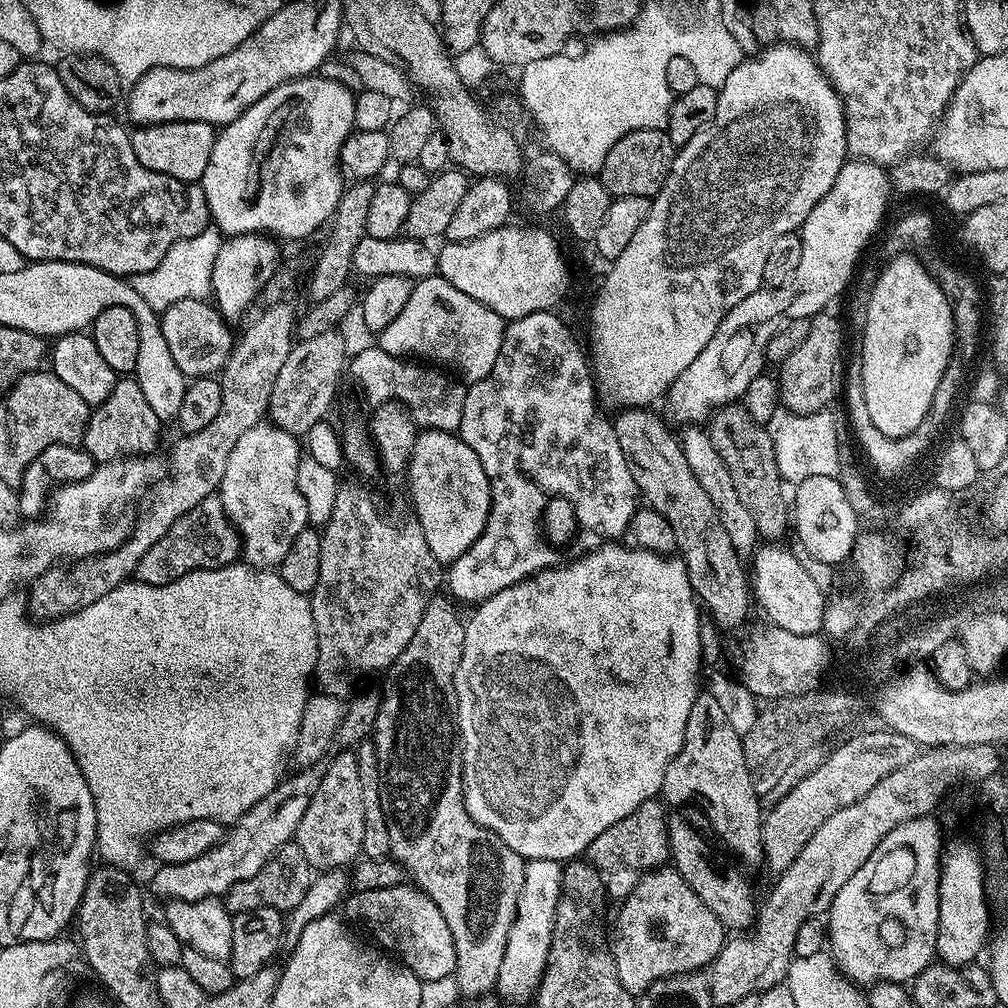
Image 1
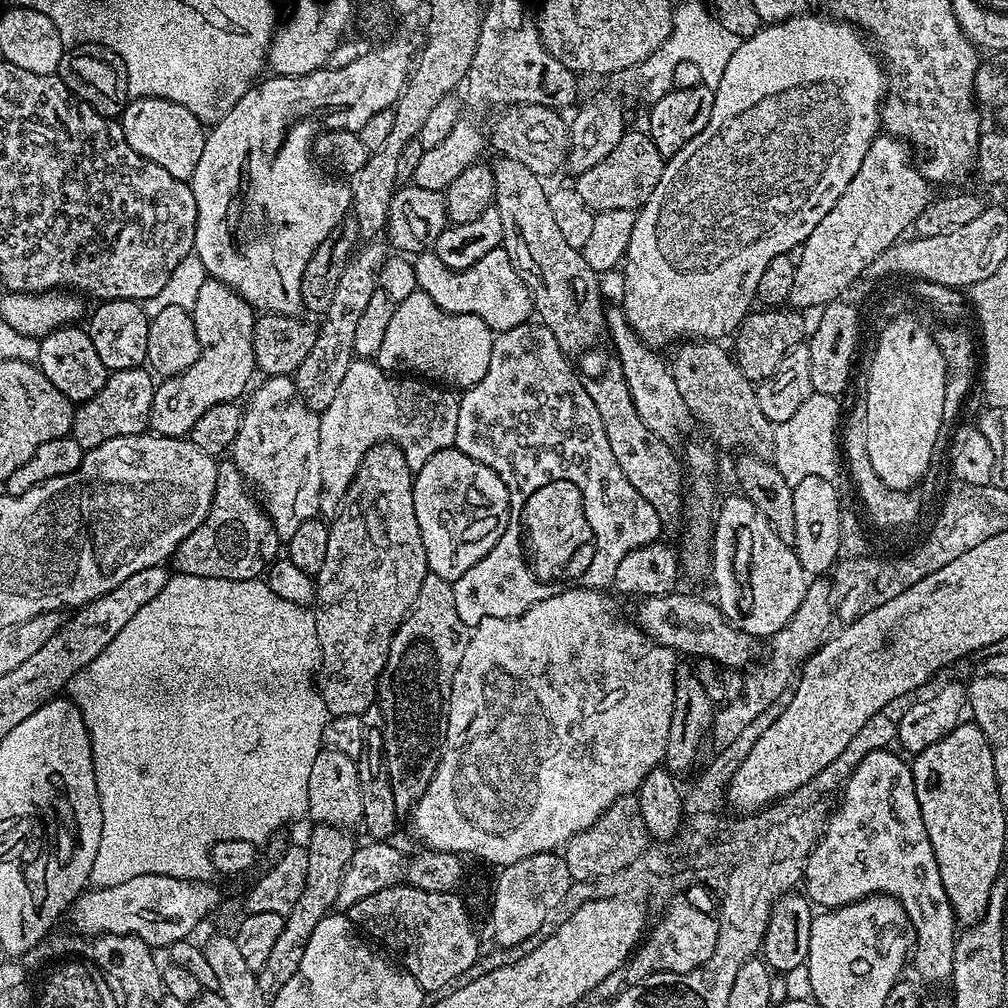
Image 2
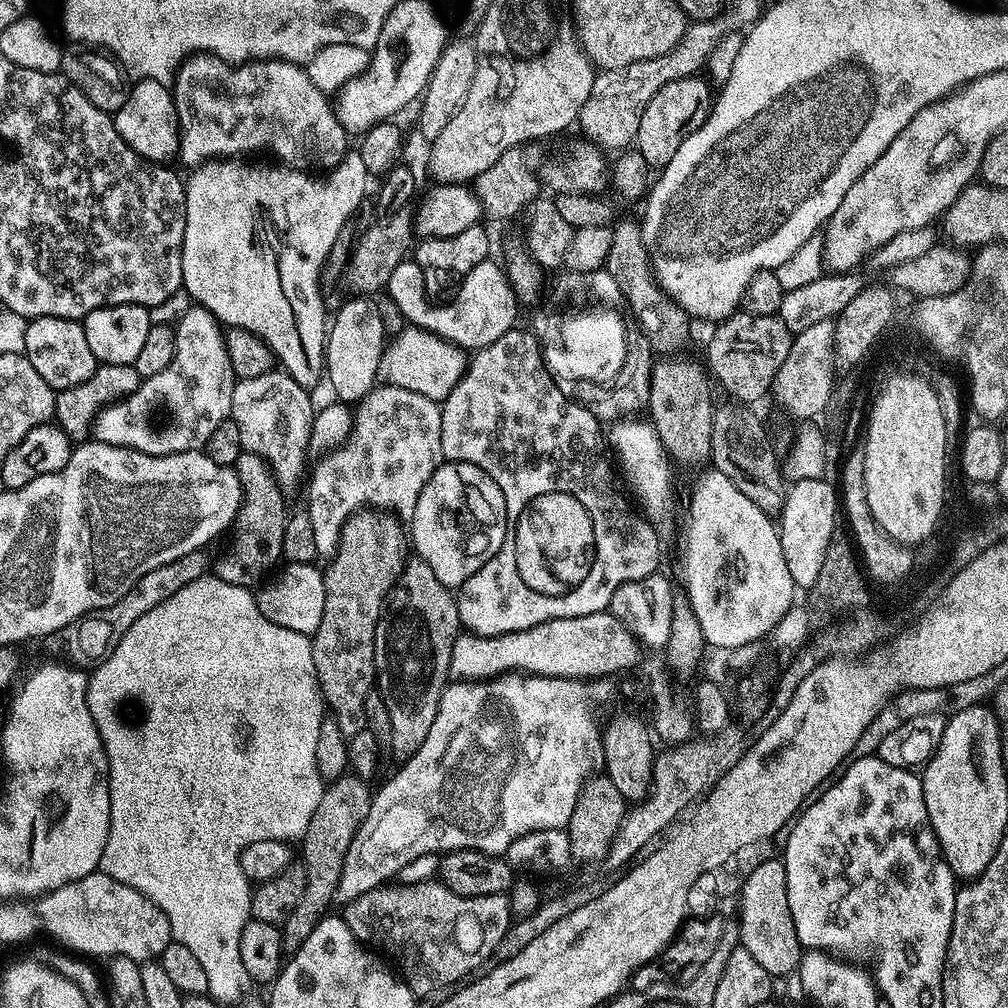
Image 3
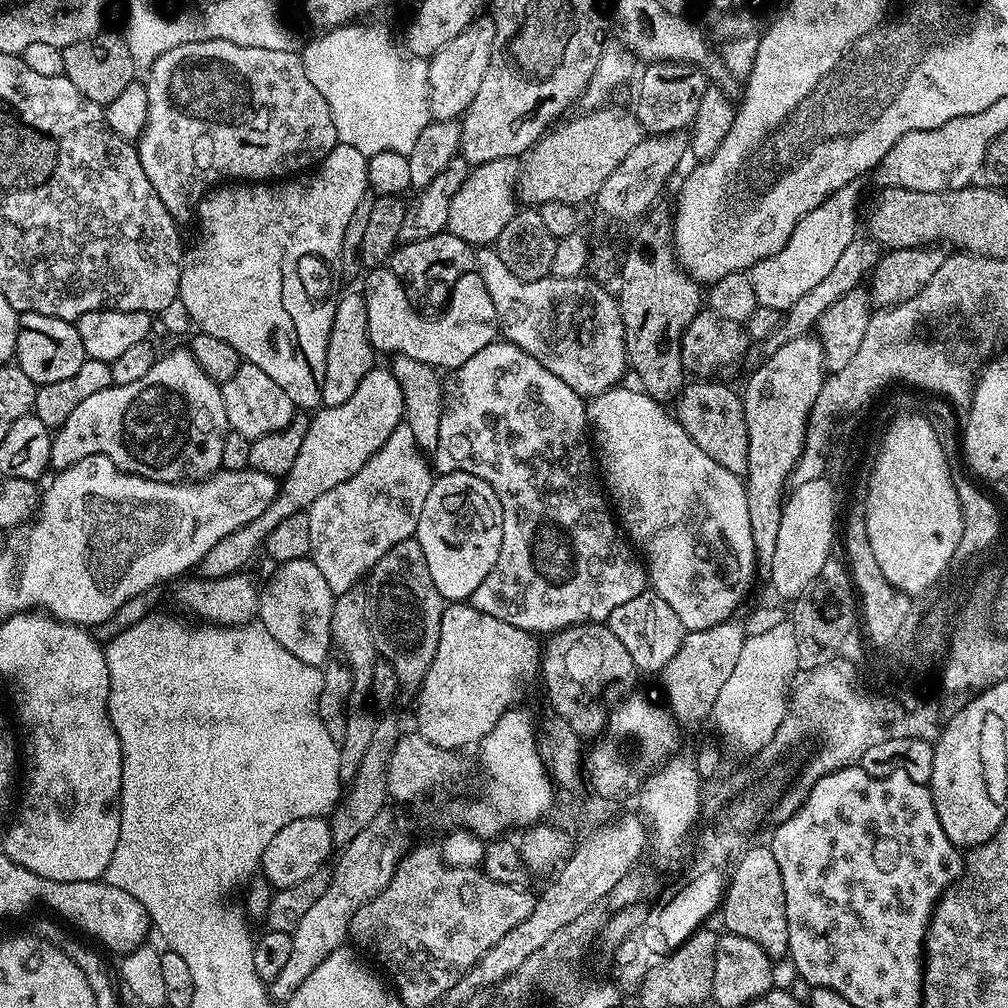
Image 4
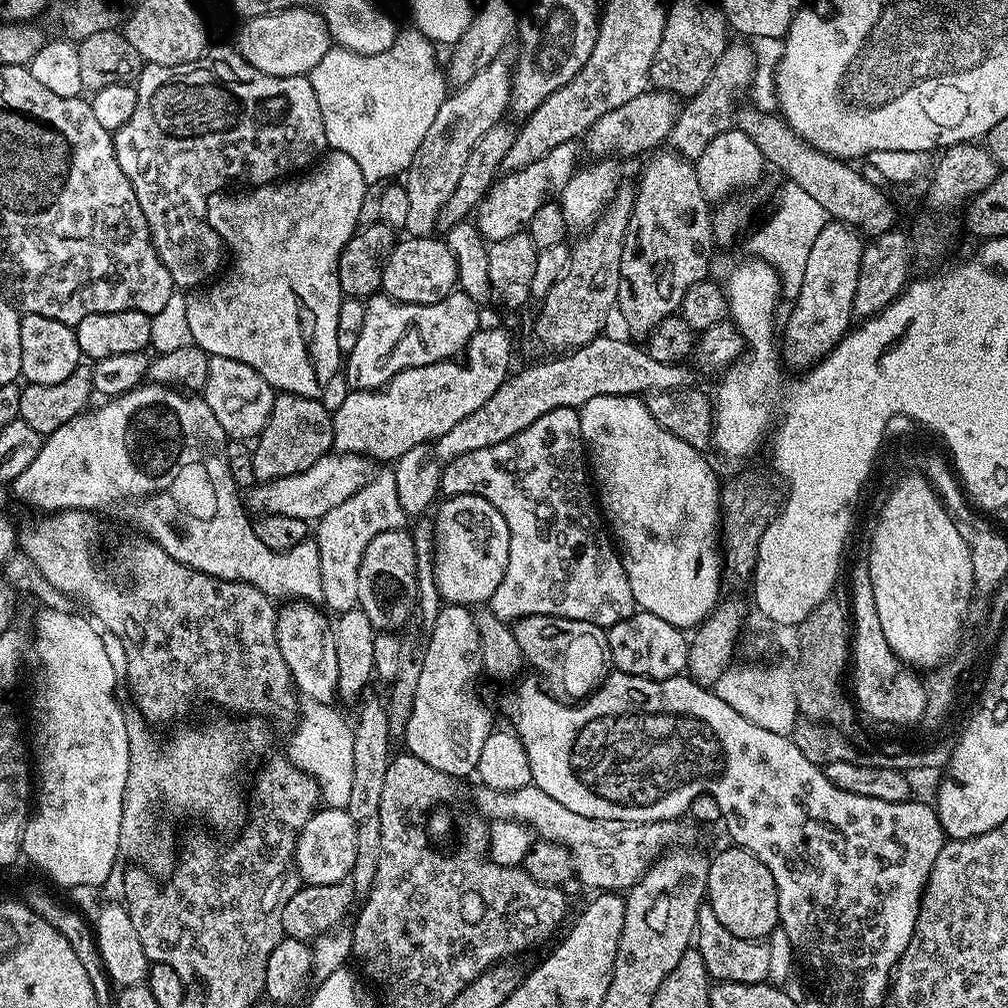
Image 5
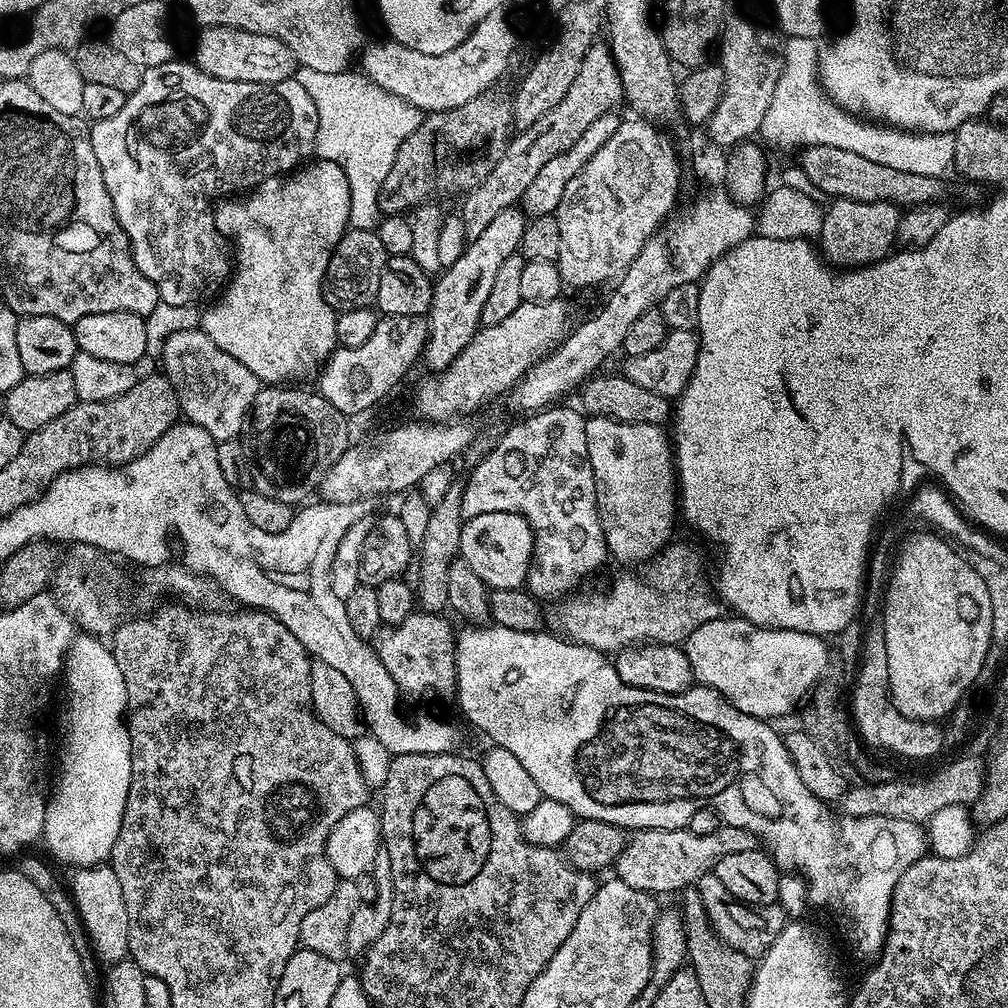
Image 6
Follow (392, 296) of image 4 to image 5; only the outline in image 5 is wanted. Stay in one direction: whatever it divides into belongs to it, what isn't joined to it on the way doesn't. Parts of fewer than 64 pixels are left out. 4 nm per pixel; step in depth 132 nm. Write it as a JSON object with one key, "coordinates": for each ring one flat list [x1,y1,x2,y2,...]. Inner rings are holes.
{"coordinates":[[454,290,446,298,433,304,403,304,383,294,367,297,364,305,366,322,362,322,362,334,358,334,358,342,354,342,354,350,346,353,348,365,345,368,343,365,342,368,344,379,353,389,370,390,382,387,402,370,459,357,467,349,472,335,481,327,480,312,476,308,479,308,477,301,459,290]]}

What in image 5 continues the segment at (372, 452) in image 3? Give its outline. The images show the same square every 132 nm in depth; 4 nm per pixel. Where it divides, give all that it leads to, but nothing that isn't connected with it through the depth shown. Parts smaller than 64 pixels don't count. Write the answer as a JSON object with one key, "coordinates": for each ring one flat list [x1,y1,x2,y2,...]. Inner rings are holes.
{"coordinates":[[380,470,358,494,350,494,346,502,334,506,330,514,315,521,314,539,318,546,320,573,322,574,322,604,329,613,339,614,358,605,358,566,370,538,386,530,404,528,406,515,398,500,395,474]]}

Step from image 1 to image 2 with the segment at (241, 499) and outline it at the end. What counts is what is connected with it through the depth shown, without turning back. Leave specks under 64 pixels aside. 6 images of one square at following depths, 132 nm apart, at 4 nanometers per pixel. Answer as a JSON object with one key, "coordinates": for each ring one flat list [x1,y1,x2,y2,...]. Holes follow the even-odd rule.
{"coordinates":[[269,376,261,381,247,397,248,408,246,404,238,438,230,449,230,458,258,493,263,511,272,519,272,529,279,534,281,541,287,542,302,522,317,519,320,512,320,417,304,401,292,376]]}

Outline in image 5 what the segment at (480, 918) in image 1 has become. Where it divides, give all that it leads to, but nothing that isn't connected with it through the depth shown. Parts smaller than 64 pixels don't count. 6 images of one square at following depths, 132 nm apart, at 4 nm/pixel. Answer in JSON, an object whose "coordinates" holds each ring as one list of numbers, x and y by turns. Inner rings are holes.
{"coordinates":[[386,530,370,538,358,566,358,606,377,630,400,630,413,619,416,610,415,544,411,531]]}

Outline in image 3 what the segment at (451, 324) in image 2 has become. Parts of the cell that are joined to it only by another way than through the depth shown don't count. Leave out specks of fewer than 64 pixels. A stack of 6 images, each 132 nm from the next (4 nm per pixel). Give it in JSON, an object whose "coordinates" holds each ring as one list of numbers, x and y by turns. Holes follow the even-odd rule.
{"coordinates":[[406,326,391,341,390,364,391,360,391,384,402,386,406,390,414,390,426,398,442,402,448,397,450,390,458,386,468,368,469,357,465,349,426,331,425,328]]}

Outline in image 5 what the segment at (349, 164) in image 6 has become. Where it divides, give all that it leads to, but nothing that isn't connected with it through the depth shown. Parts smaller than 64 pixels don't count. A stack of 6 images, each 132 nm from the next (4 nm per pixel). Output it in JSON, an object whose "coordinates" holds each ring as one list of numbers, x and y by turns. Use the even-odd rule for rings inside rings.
{"coordinates":[[405,28,380,54,358,55,331,47,308,75,322,110,329,147,346,154,369,184,389,181,407,171,448,95,447,81,436,68,435,45,418,29]]}

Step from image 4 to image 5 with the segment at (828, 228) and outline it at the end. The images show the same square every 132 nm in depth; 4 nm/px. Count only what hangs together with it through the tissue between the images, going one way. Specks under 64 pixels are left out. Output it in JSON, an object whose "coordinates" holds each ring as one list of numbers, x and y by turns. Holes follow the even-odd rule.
{"coordinates":[[791,182,785,185,778,196,775,210,749,238,747,253,771,265,780,279,781,295,785,299,788,297,788,300,794,300,801,292,807,255,819,231,828,223,828,215,800,186]]}

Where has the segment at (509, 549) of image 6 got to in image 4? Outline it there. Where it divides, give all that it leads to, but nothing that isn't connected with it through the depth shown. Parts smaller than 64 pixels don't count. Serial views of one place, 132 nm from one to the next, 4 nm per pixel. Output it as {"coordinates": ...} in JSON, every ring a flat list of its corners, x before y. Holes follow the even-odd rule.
{"coordinates":[[445,472,437,475,430,486,430,494,426,494,414,538,418,546,422,546,422,554,426,554,426,566,430,566,430,578,434,578,438,594,442,594,445,602,467,601,474,590,482,586,486,574,494,570,498,554,502,550,502,506,498,502,498,494,486,481,469,472]]}

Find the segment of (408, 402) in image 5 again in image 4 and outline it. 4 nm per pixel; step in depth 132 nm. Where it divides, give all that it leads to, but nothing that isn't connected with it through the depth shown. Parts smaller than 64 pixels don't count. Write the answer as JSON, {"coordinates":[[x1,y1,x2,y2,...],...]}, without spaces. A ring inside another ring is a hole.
{"coordinates":[[373,366,366,374,366,378,362,378,362,382,358,382,358,390,354,390,354,394,350,394,350,398,346,398,346,402,329,408,321,407,309,419,306,438,302,438,298,458,294,458,294,466,290,466,288,473,279,481,276,500,270,502,270,506,266,506,266,510,262,514,258,514,258,518,254,518,254,522,226,534,226,538,222,538,218,542,214,542,214,546,210,546,210,550,200,560,199,575,205,580,213,580,243,573,247,569,244,567,247,566,248,559,256,551,258,553,261,551,264,539,270,534,270,530,274,530,274,526,278,526,278,522,282,522,282,518,290,518,290,514,305,511,315,500,322,498,322,494,326,494,326,490,334,490,334,486,338,486,338,482,346,482,346,478,354,478,354,474,358,474,358,470,362,470,362,466,366,466,366,462,370,462,372,455,382,447,386,438,390,438,392,431,404,419,404,400,400,384,387,367]]}

